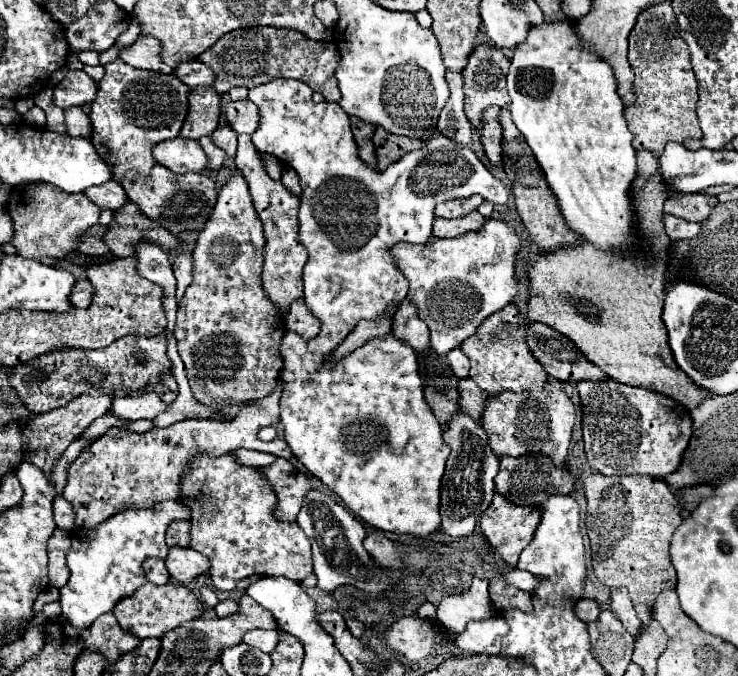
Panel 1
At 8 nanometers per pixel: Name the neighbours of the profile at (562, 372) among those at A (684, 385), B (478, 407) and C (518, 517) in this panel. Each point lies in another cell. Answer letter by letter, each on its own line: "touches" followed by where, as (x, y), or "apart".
A: touches (575, 345)
B: apart
C: apart

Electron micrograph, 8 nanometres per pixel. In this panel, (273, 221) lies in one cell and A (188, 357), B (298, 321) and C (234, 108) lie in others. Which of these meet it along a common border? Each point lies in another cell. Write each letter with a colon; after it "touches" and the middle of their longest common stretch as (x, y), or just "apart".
A: touches (263, 244)
B: touches (290, 307)
C: touches (244, 132)

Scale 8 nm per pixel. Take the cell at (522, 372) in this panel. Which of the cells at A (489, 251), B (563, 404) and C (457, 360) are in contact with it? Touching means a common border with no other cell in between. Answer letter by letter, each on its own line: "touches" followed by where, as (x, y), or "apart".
A: touches (483, 322)
B: touches (520, 392)
C: touches (467, 359)

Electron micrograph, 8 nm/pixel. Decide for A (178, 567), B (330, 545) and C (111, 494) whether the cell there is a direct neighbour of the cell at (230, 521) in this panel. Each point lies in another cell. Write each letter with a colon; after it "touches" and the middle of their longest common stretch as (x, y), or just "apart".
A: touches (203, 555)
B: touches (308, 542)
C: touches (191, 458)

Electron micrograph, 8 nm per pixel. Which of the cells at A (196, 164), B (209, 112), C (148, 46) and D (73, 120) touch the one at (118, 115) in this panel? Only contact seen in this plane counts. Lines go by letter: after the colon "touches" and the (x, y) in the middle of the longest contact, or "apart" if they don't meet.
A: touches (159, 143)
B: touches (186, 113)
C: touches (144, 70)
D: touches (91, 124)

